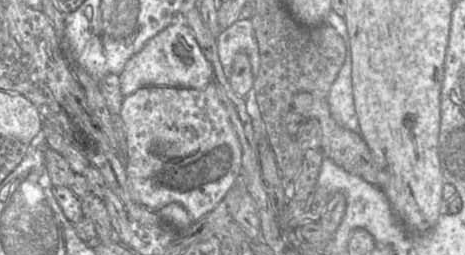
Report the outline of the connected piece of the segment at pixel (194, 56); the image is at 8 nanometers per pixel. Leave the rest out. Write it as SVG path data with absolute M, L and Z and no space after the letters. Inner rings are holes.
M177 21L151 38L133 55L119 75L124 97L141 87L156 85L177 88L203 89L213 76L212 66L201 51L193 31L185 21Z

